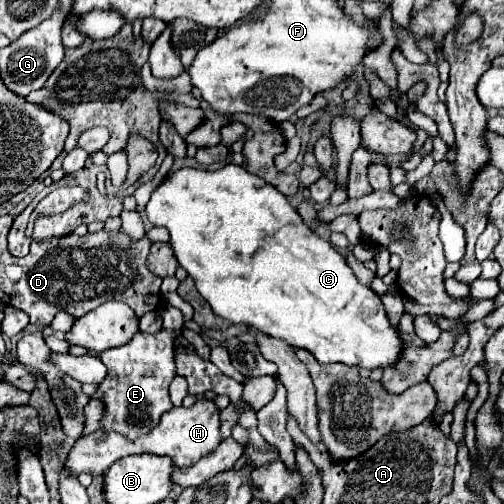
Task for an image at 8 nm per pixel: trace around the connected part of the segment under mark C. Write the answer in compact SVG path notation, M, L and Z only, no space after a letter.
M226 164L214 172L210 170L200 170L200 168L180 168L174 174L166 176L152 192L152 198L146 204L146 216L154 226L162 226L170 232L170 246L174 250L174 256L178 260L178 264L194 278L198 292L202 294L202 298L212 306L214 314L230 320L230 322L244 322L248 326L258 328L260 332L272 336L272 338L280 338L284 342L288 342L290 346L296 348L306 348L308 352L312 352L316 356L318 362L322 364L332 364L332 362L344 362L344 364L358 364L362 368L378 368L378 366L390 366L398 360L400 350L402 350L402 340L398 336L398 330L390 326L386 312L384 312L384 304L380 302L380 298L366 286L362 286L358 282L358 278L354 276L352 268L346 264L344 256L334 250L330 246L330 242L322 240L314 230L310 230L302 218L298 216L298 212L290 206L288 198L284 194L280 194L274 186L266 184L264 180L260 180L258 176L252 176L250 172L246 172L244 166L236 166L236 164Z

